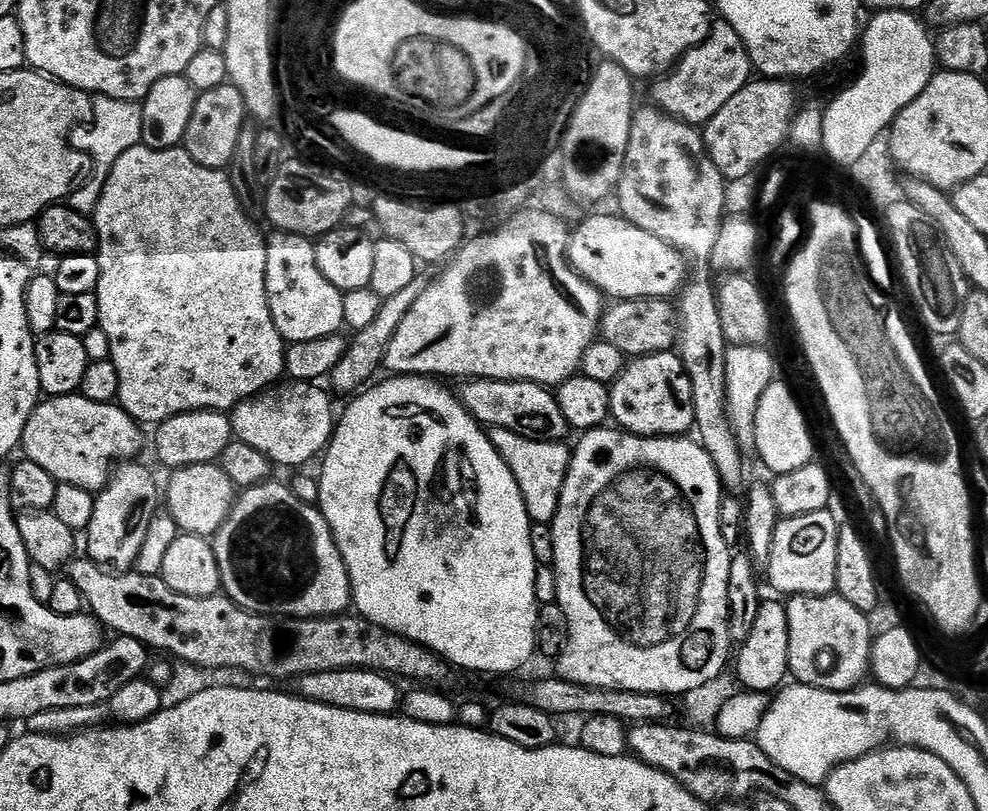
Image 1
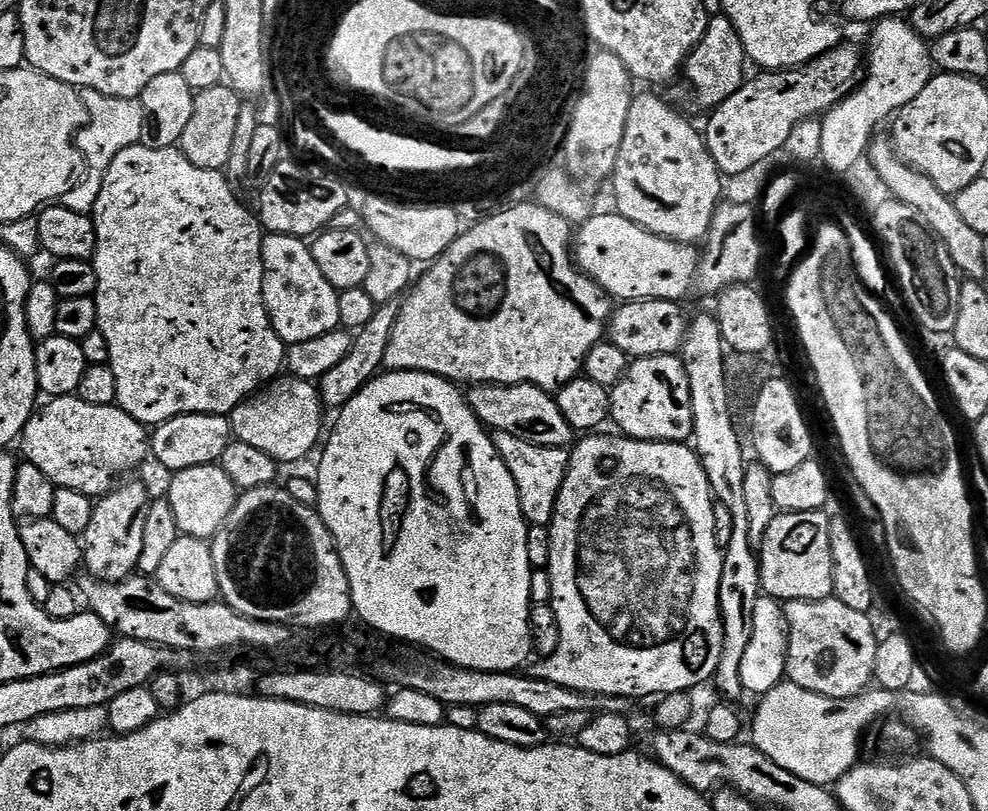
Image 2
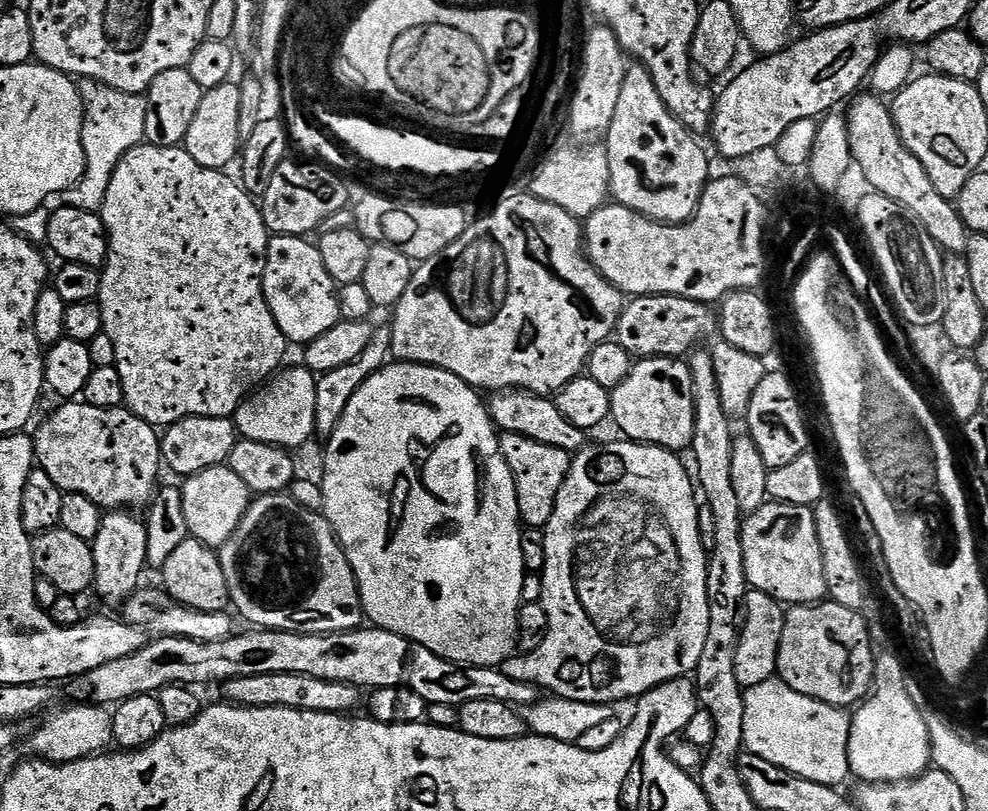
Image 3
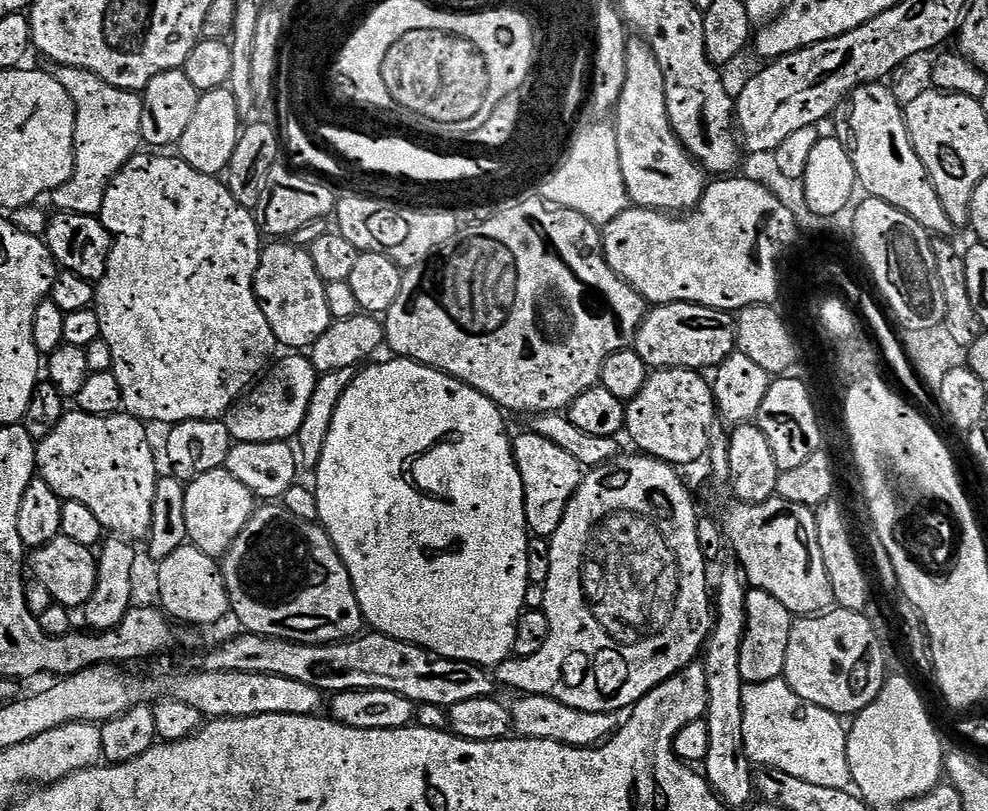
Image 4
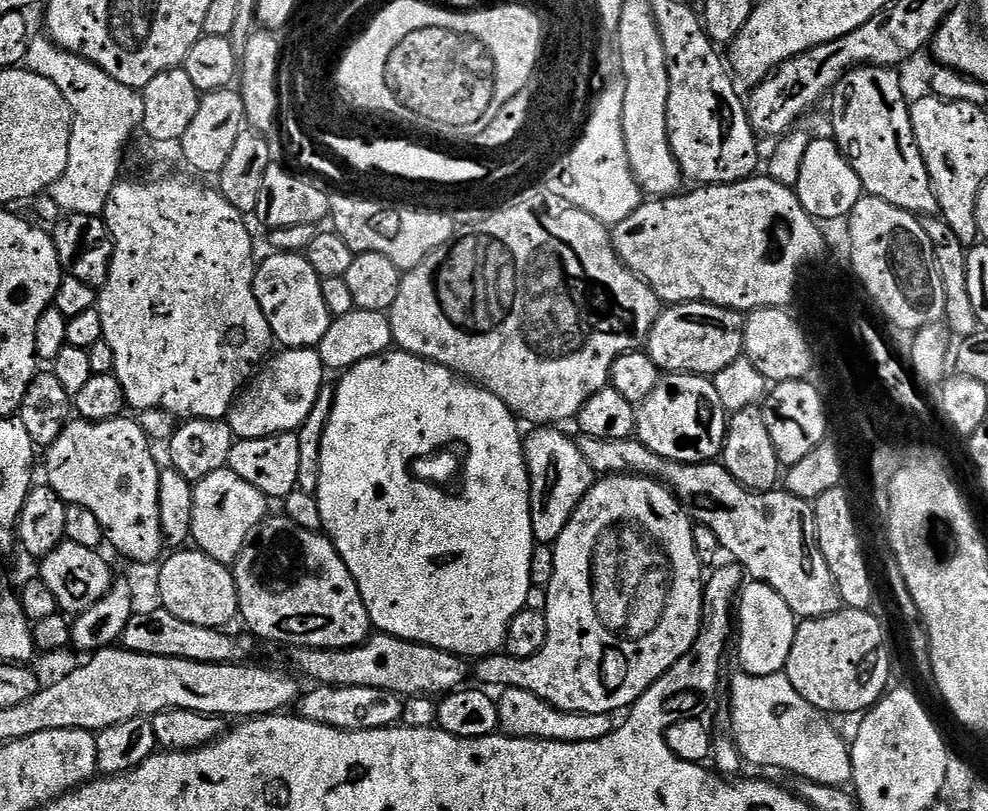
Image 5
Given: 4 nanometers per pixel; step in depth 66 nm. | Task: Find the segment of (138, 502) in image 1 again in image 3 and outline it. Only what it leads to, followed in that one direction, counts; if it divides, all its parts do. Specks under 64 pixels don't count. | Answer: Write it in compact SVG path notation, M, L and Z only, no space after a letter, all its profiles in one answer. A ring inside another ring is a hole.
M112 510L100 521L98 534L90 542L96 567L94 592L108 604L123 605L141 587L140 575L146 572L146 524L128 510Z

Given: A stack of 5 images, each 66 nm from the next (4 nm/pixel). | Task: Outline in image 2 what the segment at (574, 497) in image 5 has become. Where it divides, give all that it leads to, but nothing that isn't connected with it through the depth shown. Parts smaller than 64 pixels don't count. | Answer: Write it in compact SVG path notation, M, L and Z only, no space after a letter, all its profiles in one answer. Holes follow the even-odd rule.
M497 432L494 436L496 453L506 462L518 486L522 502L522 514L529 525L551 525L552 515L556 513L558 494L564 485L564 476L568 472L569 453L562 448L538 446L525 440L514 438L514 434Z

